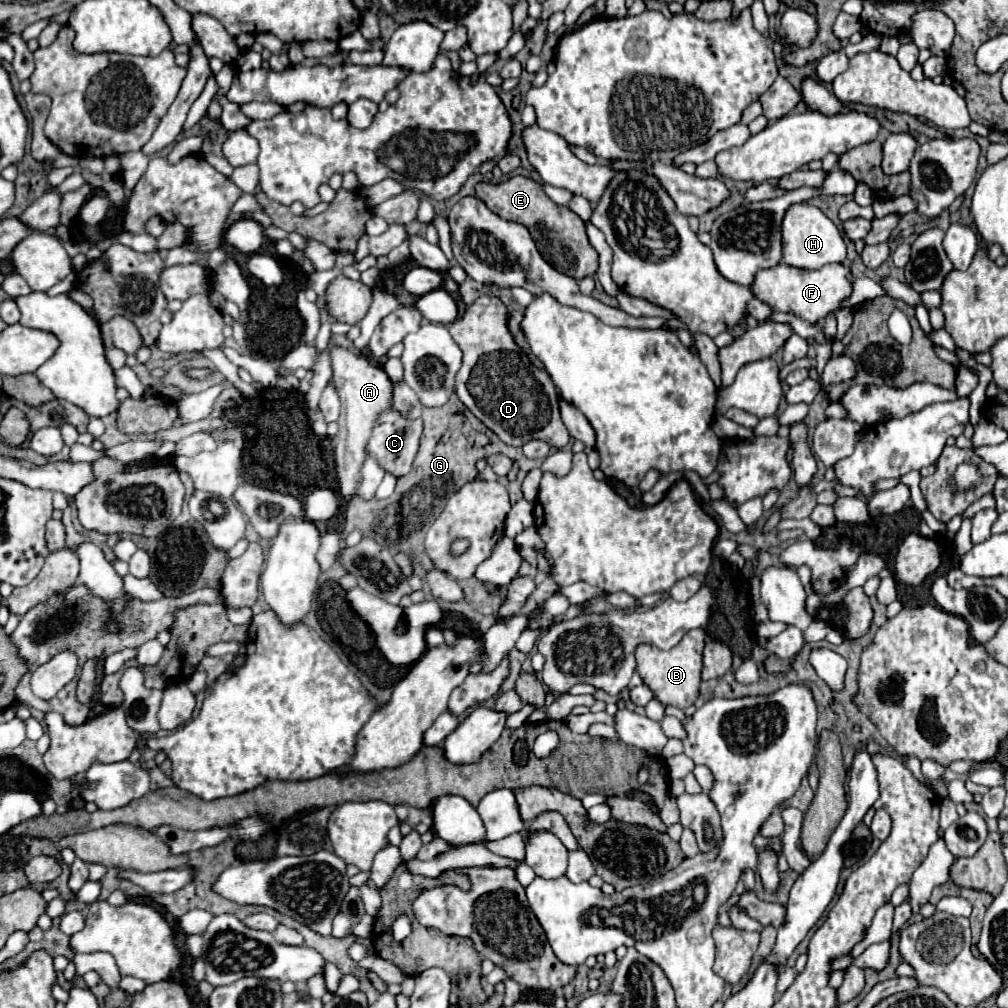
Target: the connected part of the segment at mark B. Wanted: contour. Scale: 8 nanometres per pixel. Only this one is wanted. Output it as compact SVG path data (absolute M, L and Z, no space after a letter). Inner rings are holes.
M693 629L681 639L681 643L677 643L669 651L663 651L663 649L657 649L651 645L639 645L635 649L637 673L641 675L643 683L653 689L655 697L663 705L675 705L679 709L685 709L695 703L695 699L699 695L699 683L701 683L705 637L707 637L707 633L703 629Z

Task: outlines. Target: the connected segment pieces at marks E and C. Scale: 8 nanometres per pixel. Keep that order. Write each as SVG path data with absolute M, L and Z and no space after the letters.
M515 175L503 183L483 181L483 183L477 183L475 195L481 201L485 201L485 205L499 217L525 225L529 229L537 249L541 251L543 259L547 263L551 263L557 271L561 271L573 279L583 279L583 277L597 273L599 255L587 239L585 223L581 221L579 215L573 215L573 211L569 211L569 207L557 207L557 203L553 203L545 195L543 185L539 181L533 181L523 175Z
M395 409L383 411L381 419L377 419L377 427L373 427L367 453L375 457L379 465L395 479L405 477L413 467L421 433L421 419L403 417Z

